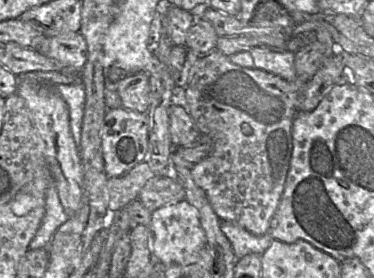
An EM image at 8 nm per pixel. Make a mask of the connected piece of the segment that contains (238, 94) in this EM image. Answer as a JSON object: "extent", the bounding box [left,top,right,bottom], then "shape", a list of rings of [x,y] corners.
{"extent":[184,49,306,235],"shape":[[[217,49],[200,56],[184,87],[190,116],[202,135],[213,140],[212,152],[194,164],[191,174],[205,192],[214,212],[226,221],[254,235],[269,233],[270,221],[284,192],[293,150],[292,124],[306,82],[288,81],[265,70],[245,68],[231,62]]]}

